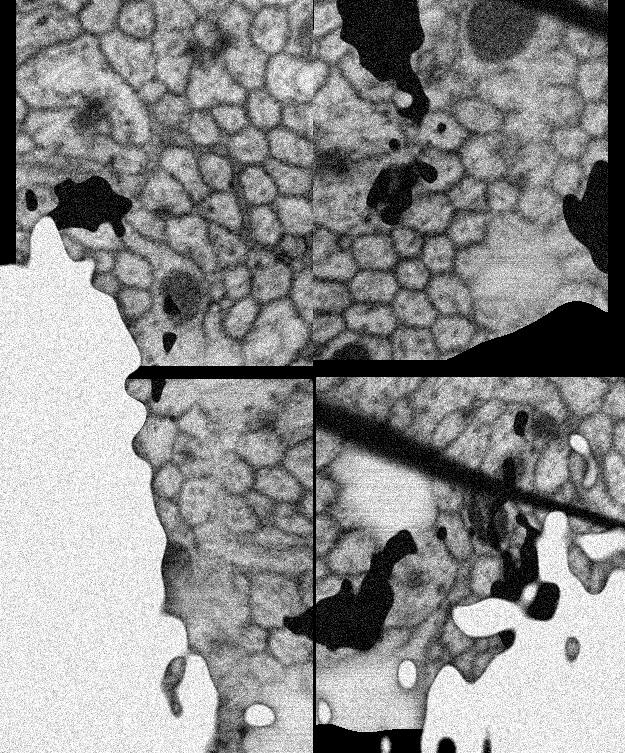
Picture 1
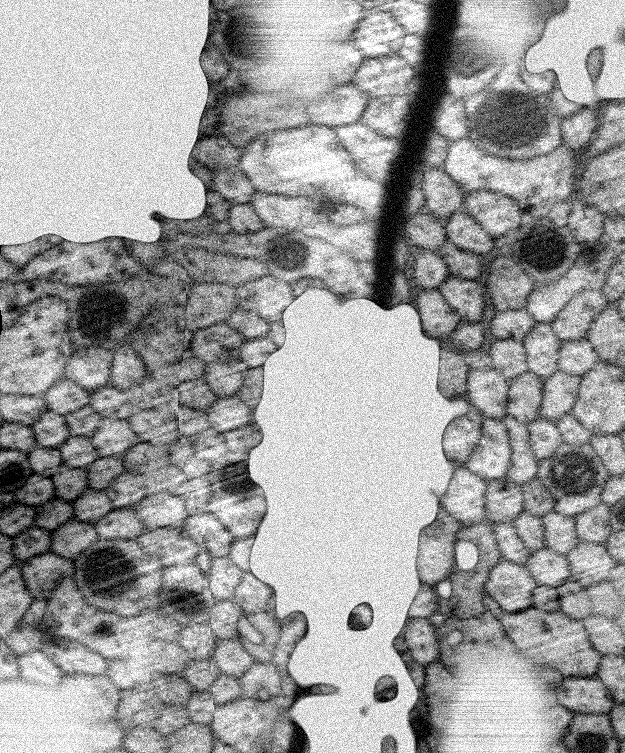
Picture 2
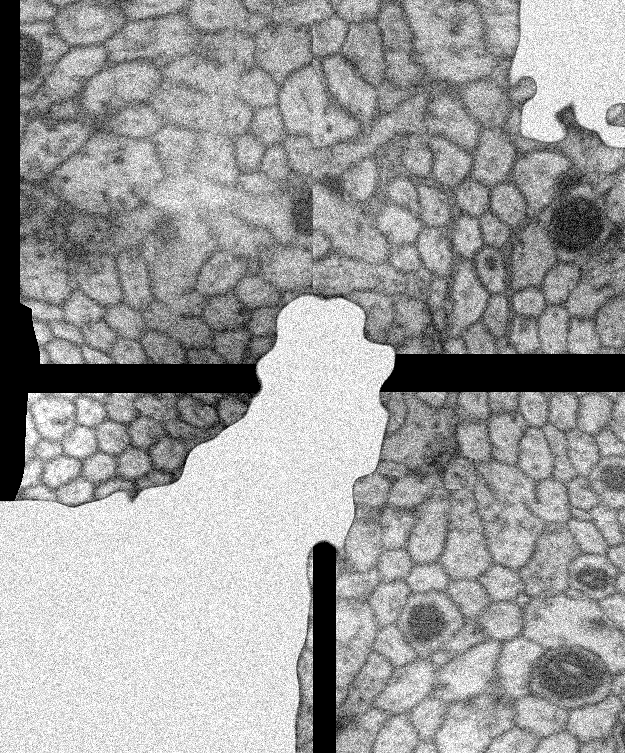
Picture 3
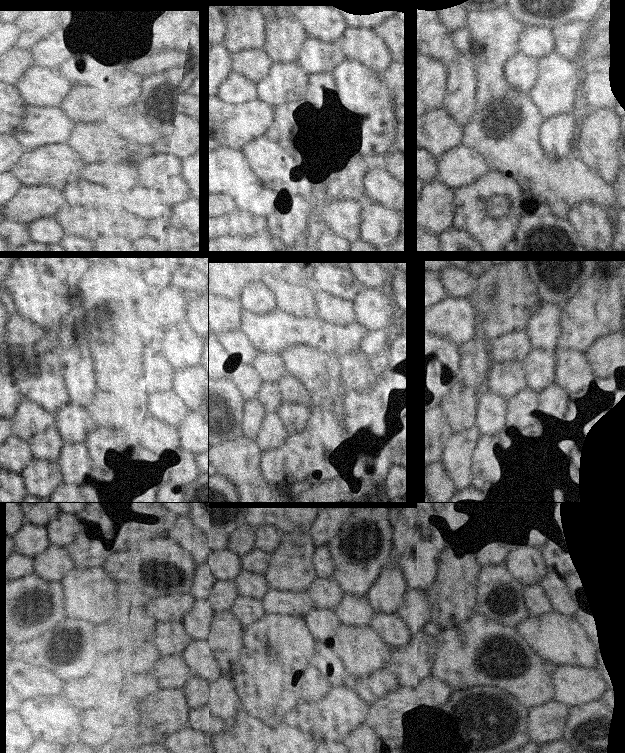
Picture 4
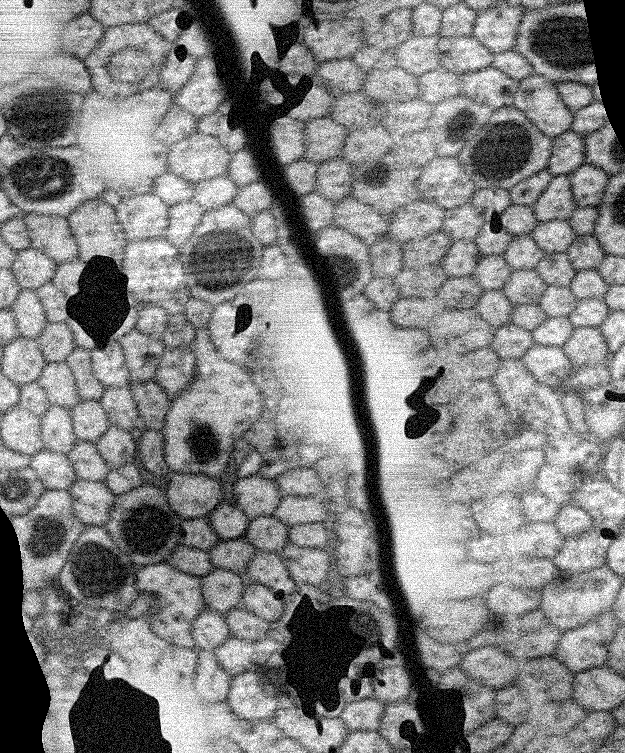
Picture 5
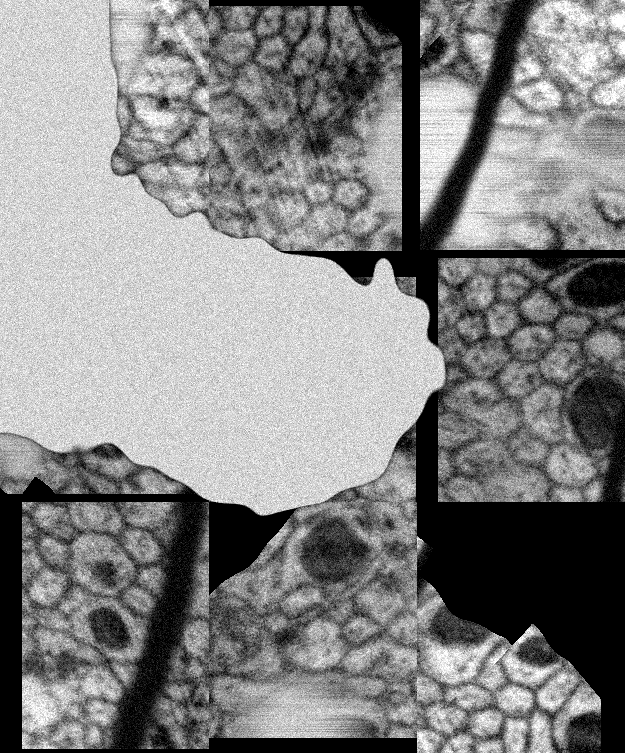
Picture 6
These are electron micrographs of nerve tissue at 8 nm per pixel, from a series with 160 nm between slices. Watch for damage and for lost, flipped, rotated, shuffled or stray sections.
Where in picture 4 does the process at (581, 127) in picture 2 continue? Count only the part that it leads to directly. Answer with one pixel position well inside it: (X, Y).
(557, 134)

